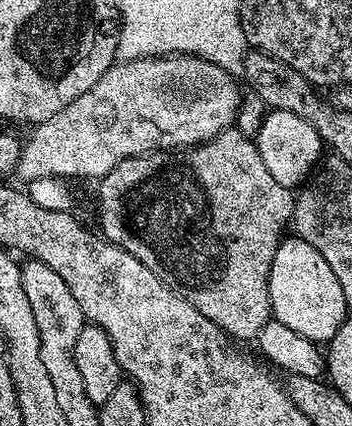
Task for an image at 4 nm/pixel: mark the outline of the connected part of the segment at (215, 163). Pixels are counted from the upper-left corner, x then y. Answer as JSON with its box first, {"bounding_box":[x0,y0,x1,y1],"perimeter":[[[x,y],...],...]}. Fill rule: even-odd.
{"bounding_box":[98,128,294,340],"perimeter":[[[229,128],[199,146],[127,158],[114,164],[108,175],[99,179],[98,186],[99,229],[104,237],[130,252],[130,256],[142,259],[158,280],[194,304],[229,339],[254,340],[264,325],[273,321],[270,264],[274,264],[274,252],[292,221],[294,194],[270,176],[270,168],[266,168],[251,137],[237,128]]]}

